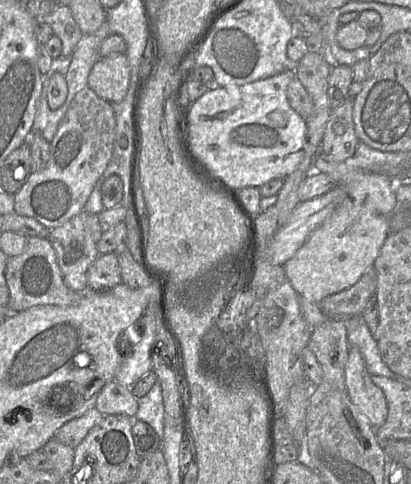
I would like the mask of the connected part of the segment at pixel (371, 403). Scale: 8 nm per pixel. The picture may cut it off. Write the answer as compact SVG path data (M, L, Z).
M355 346L349 347L344 373L350 401L374 428L383 425L388 415L385 395L372 382L362 354Z

